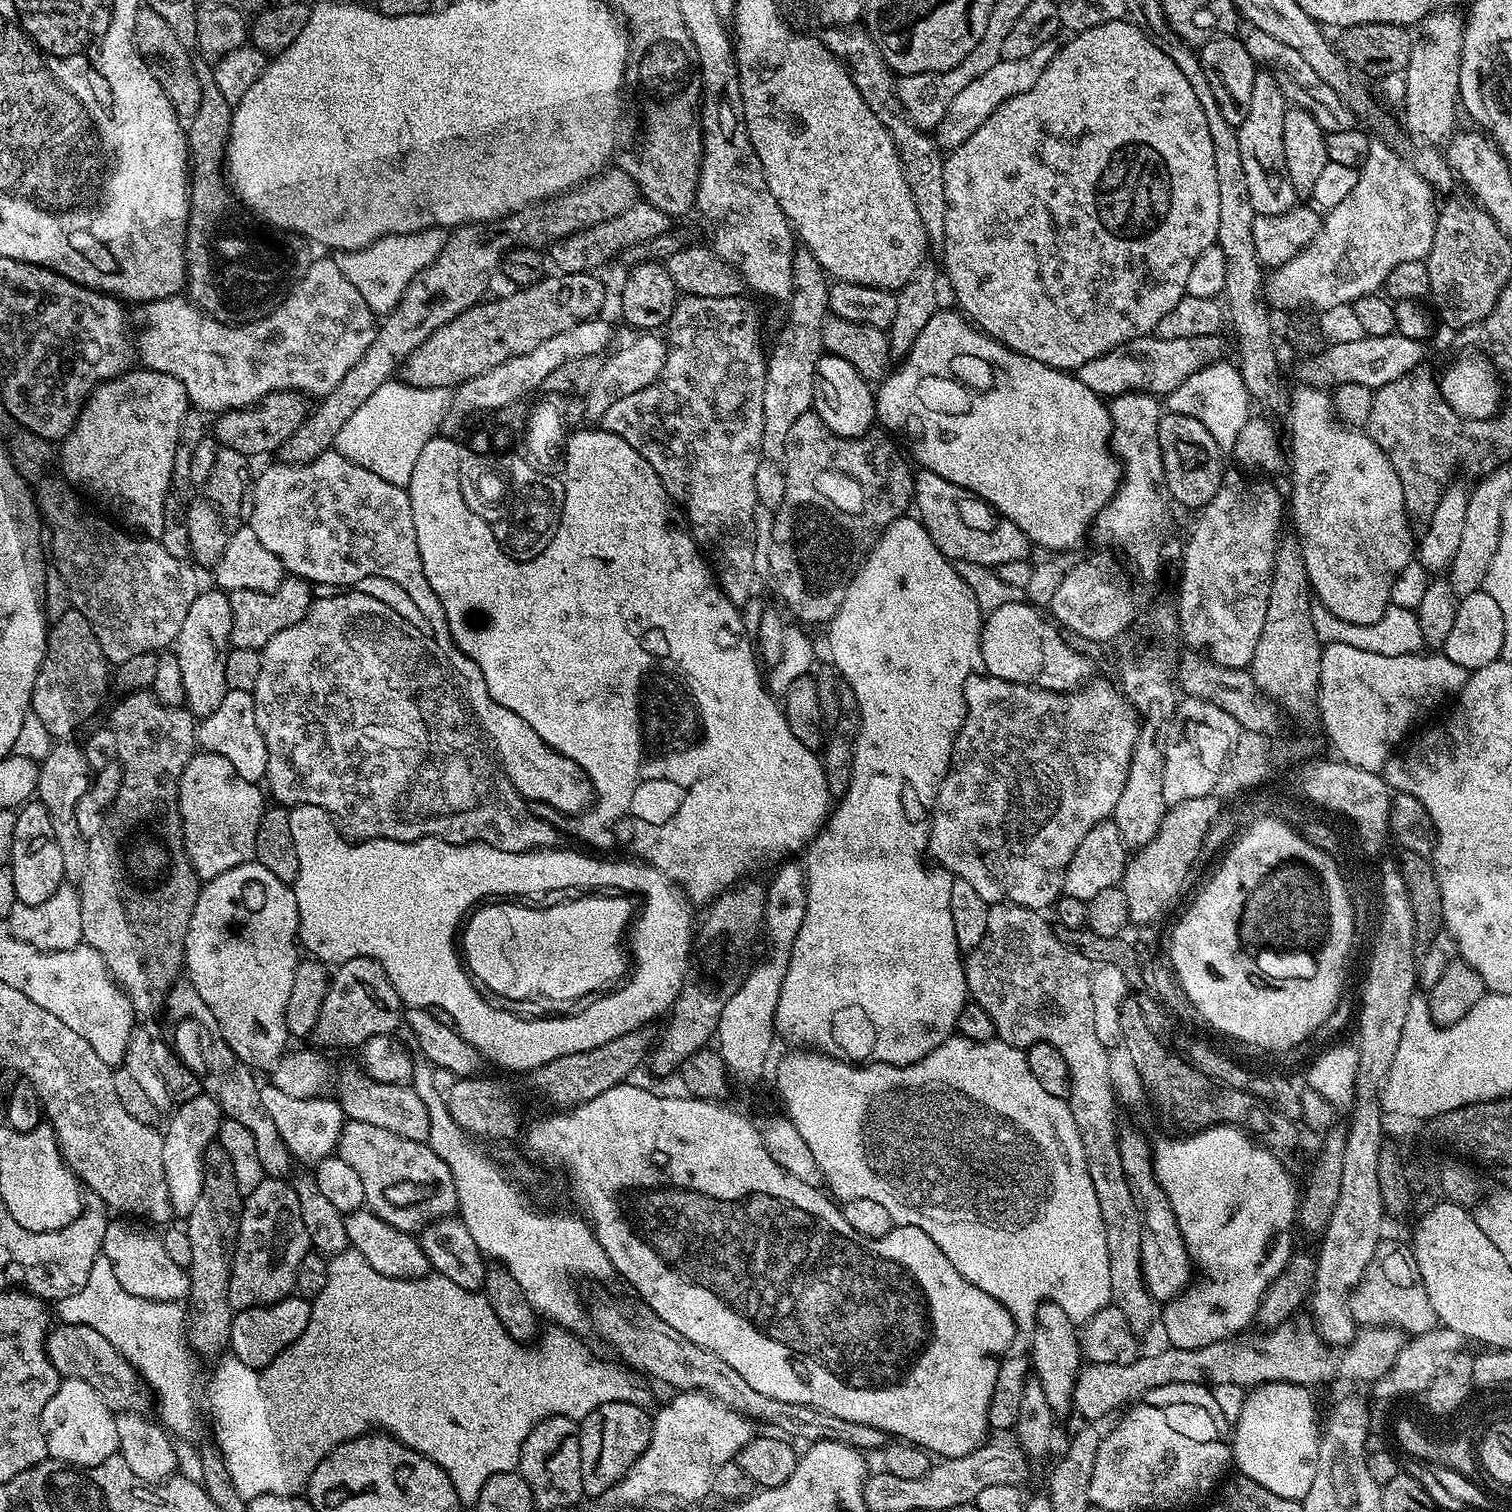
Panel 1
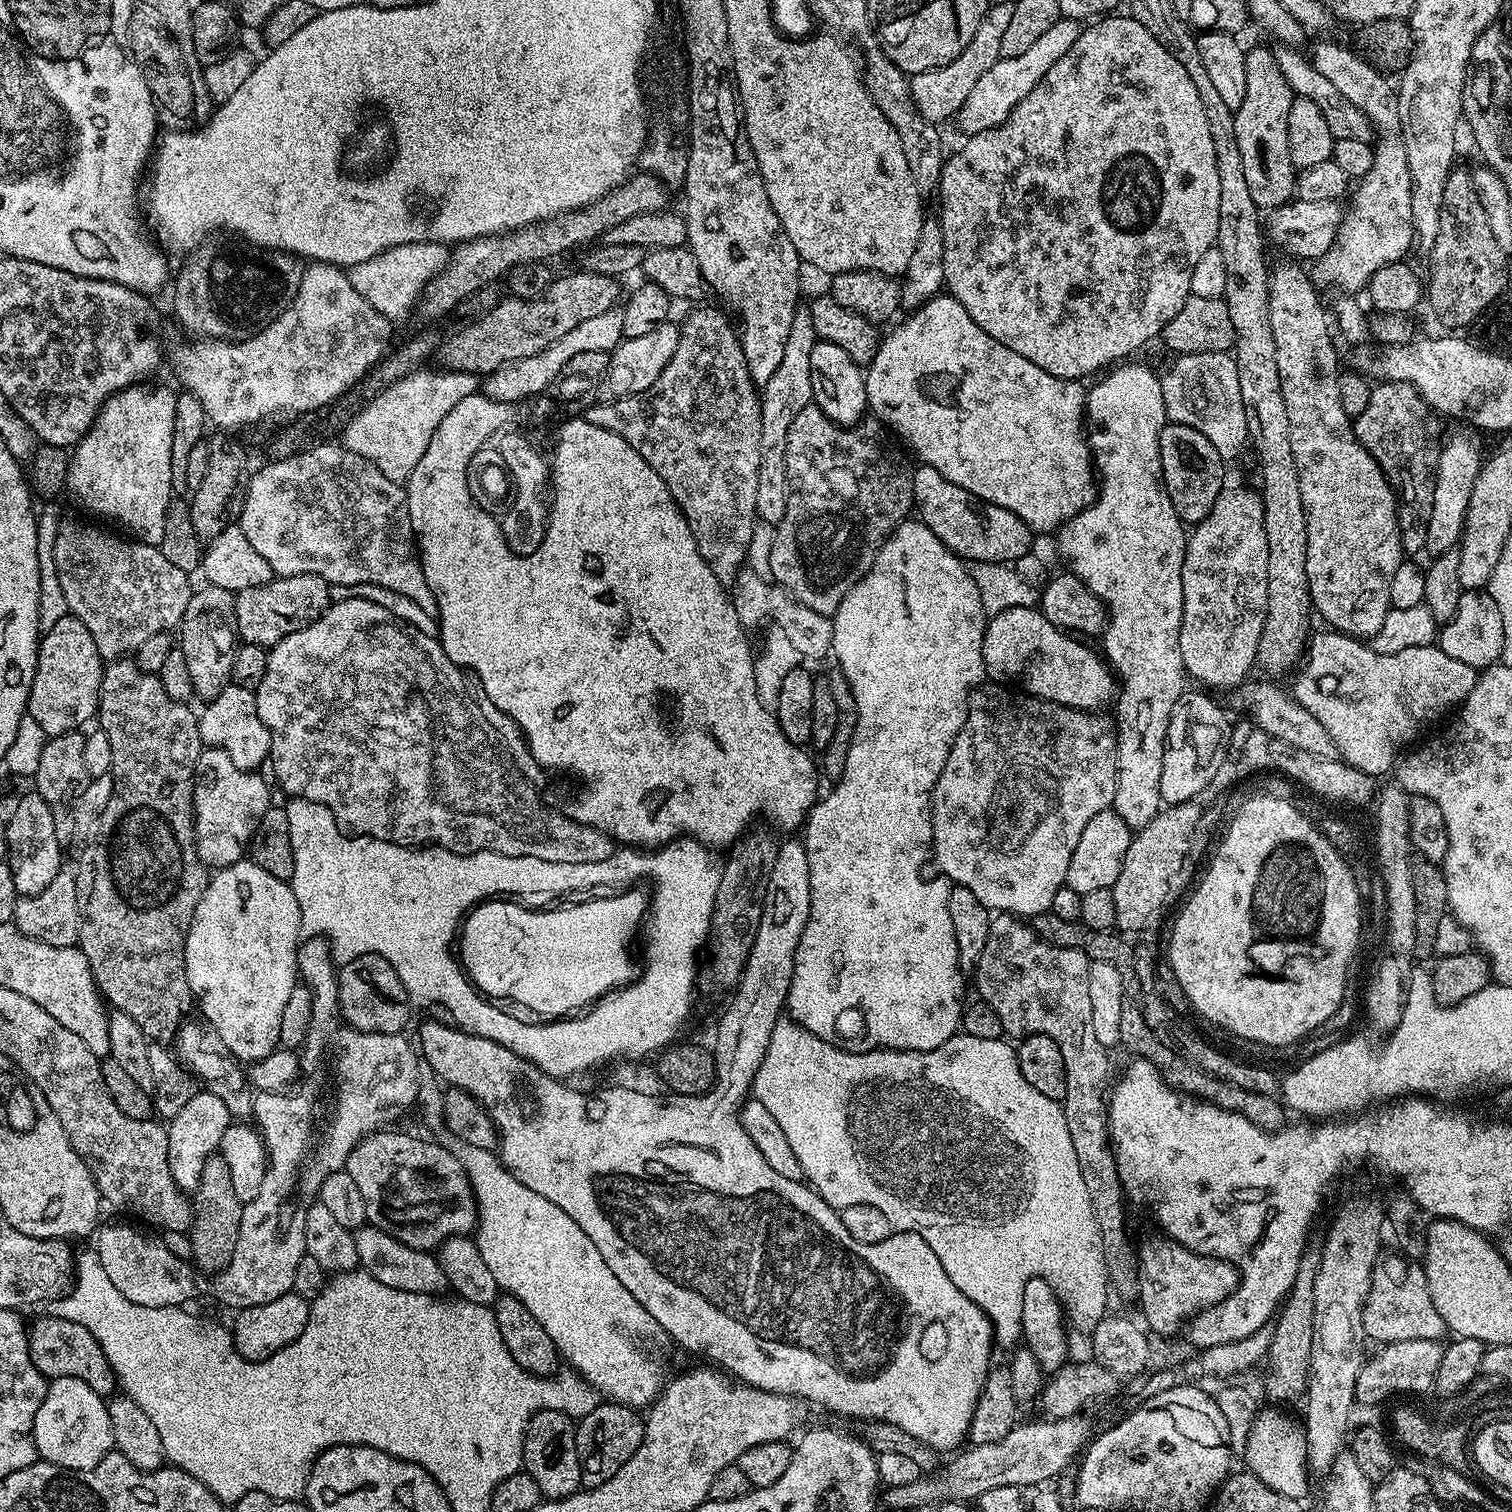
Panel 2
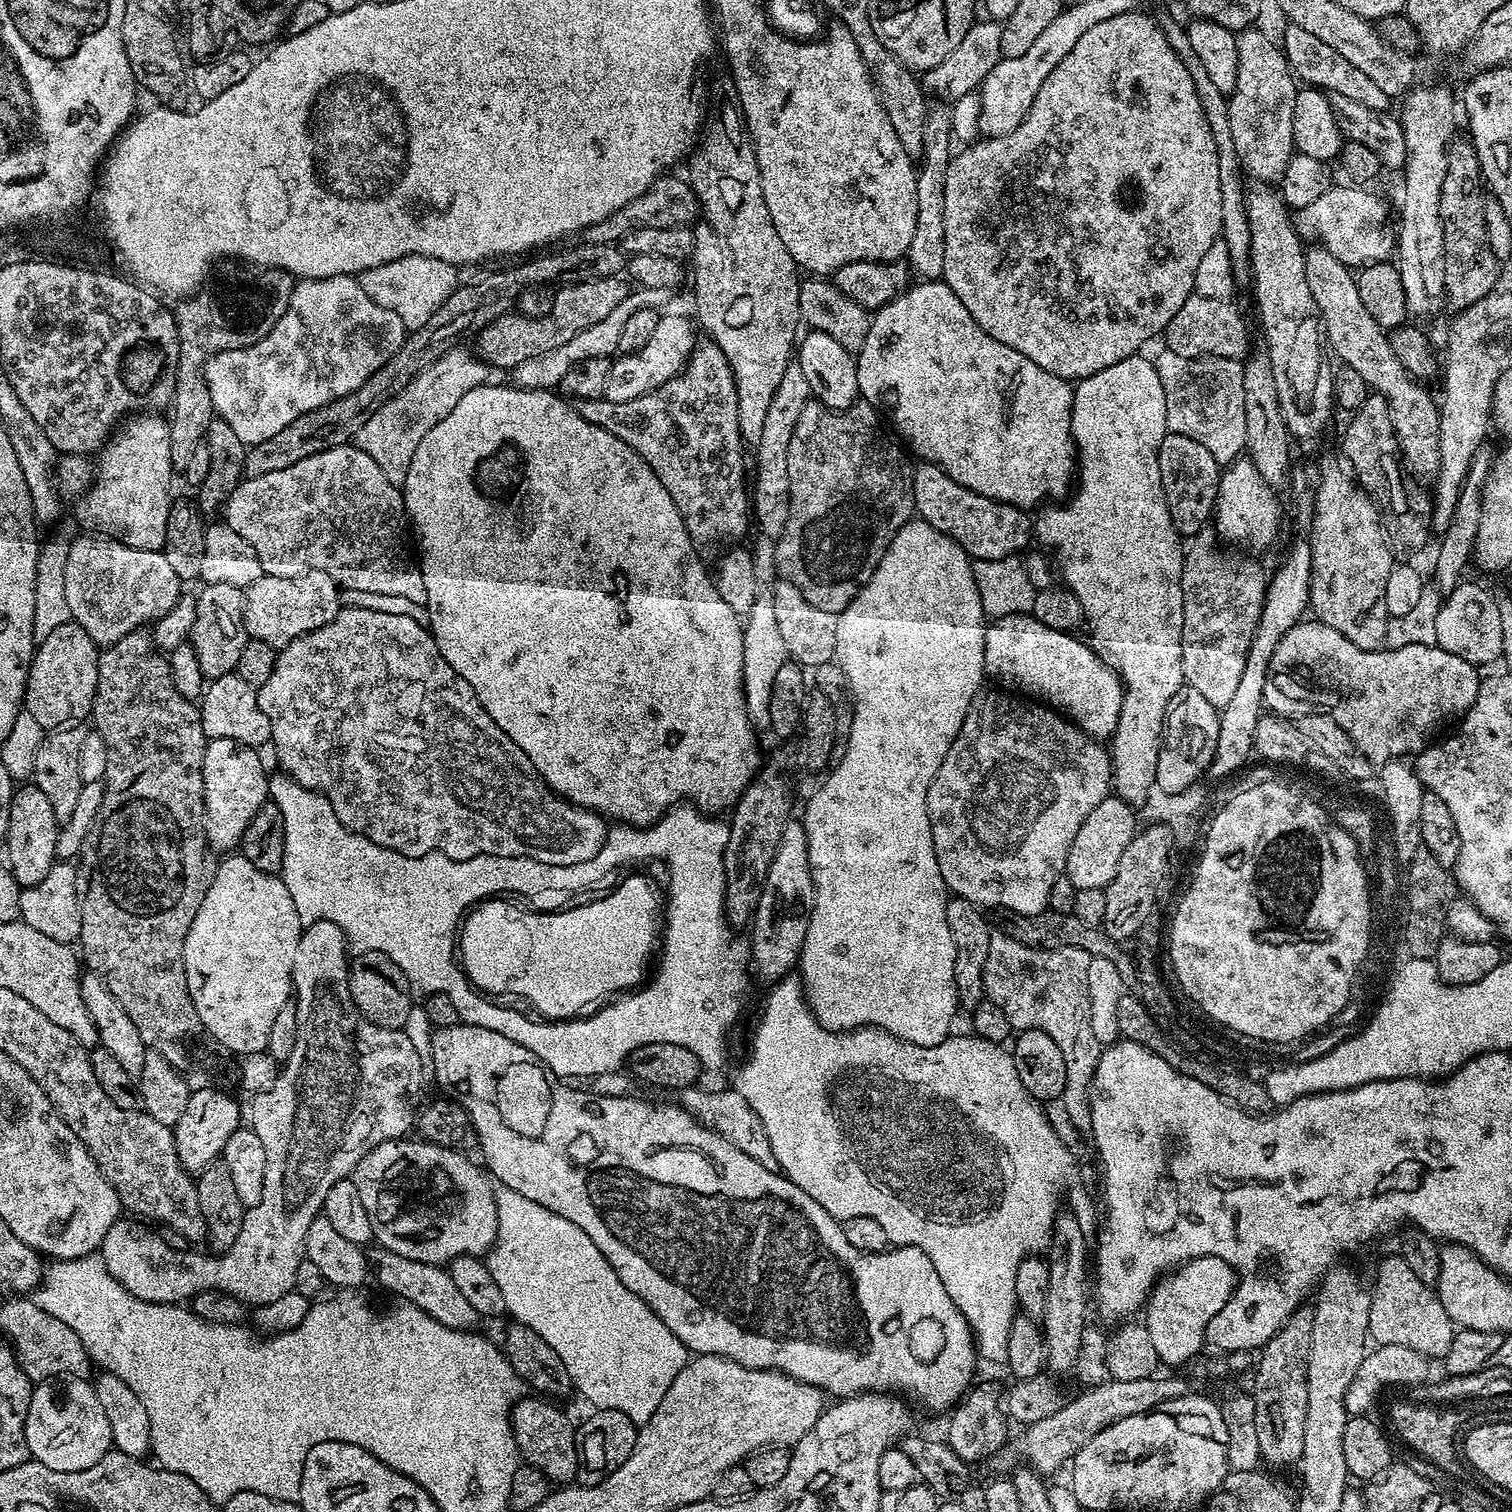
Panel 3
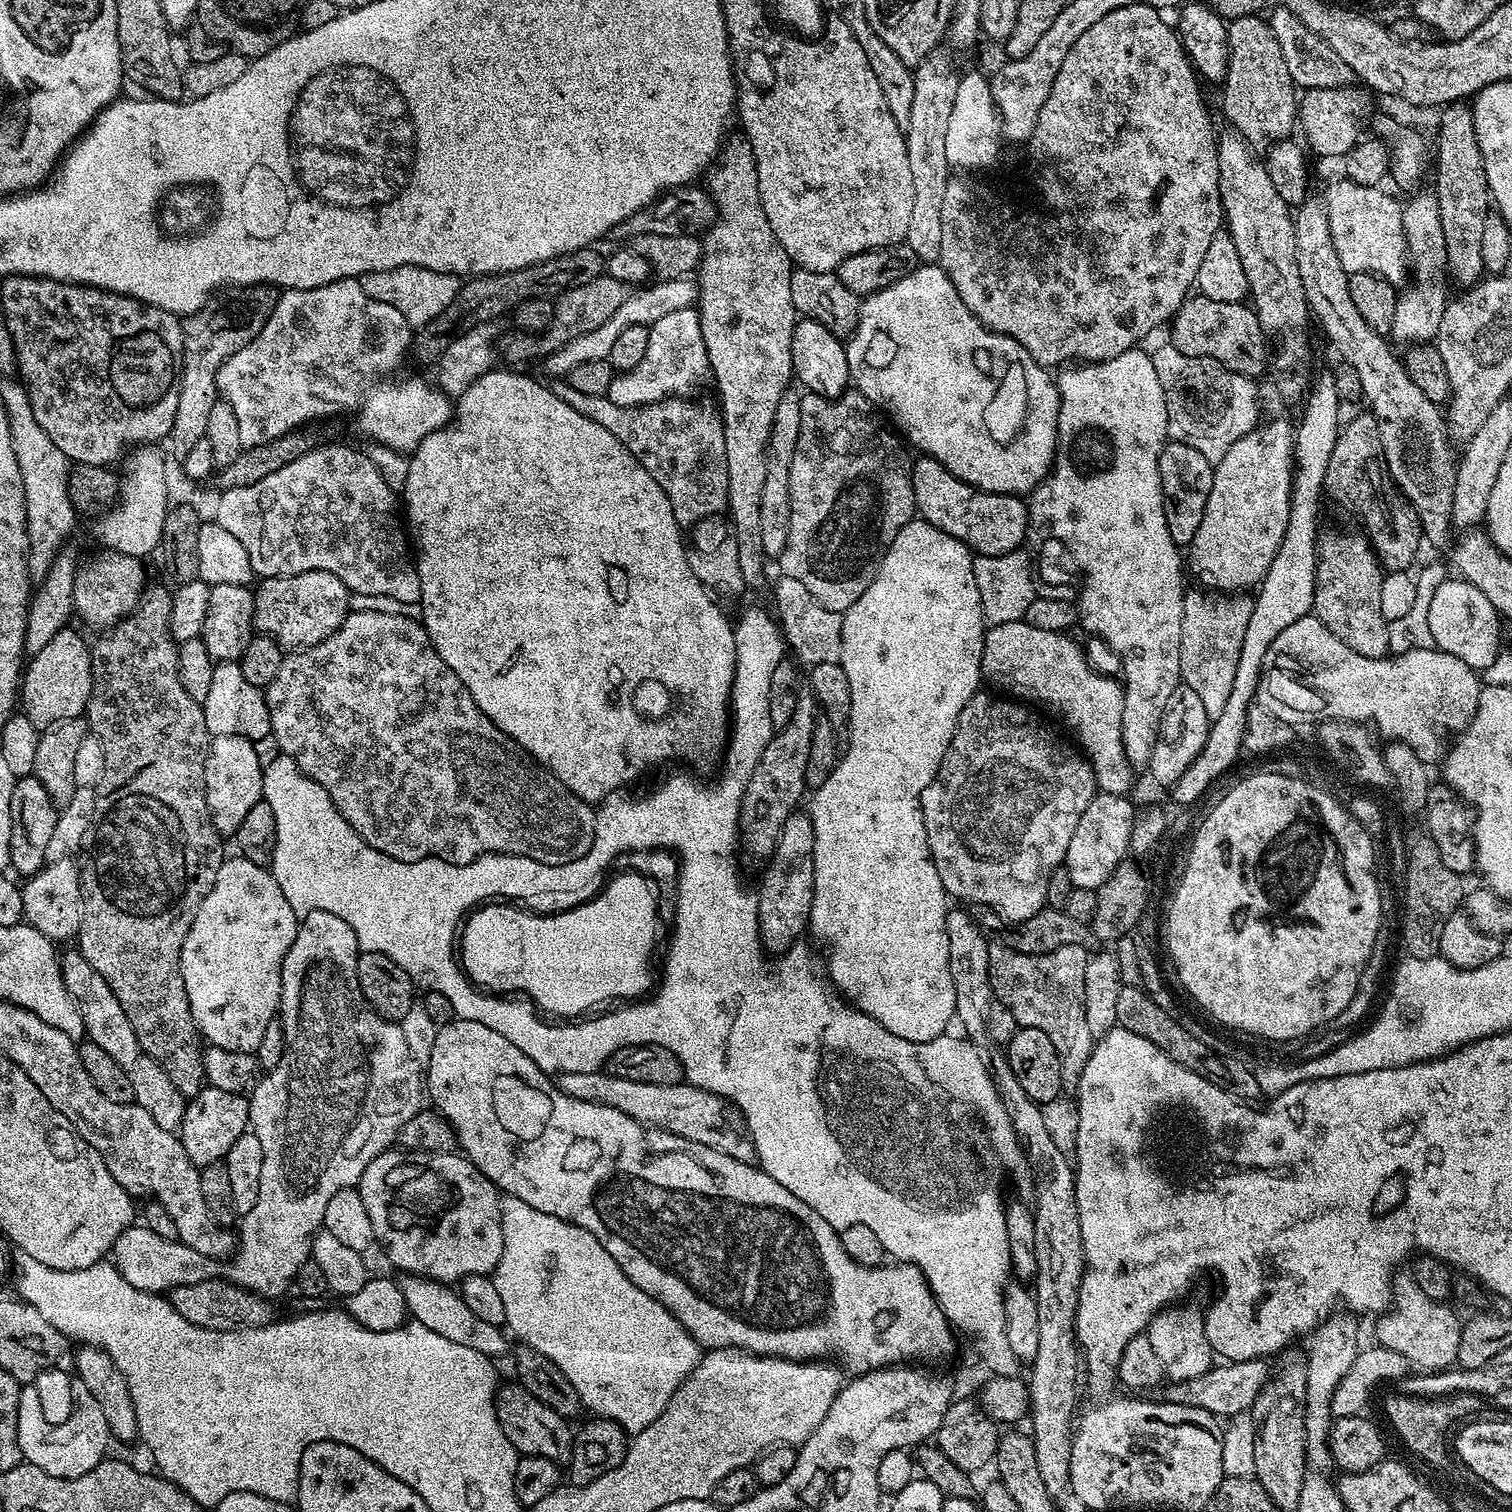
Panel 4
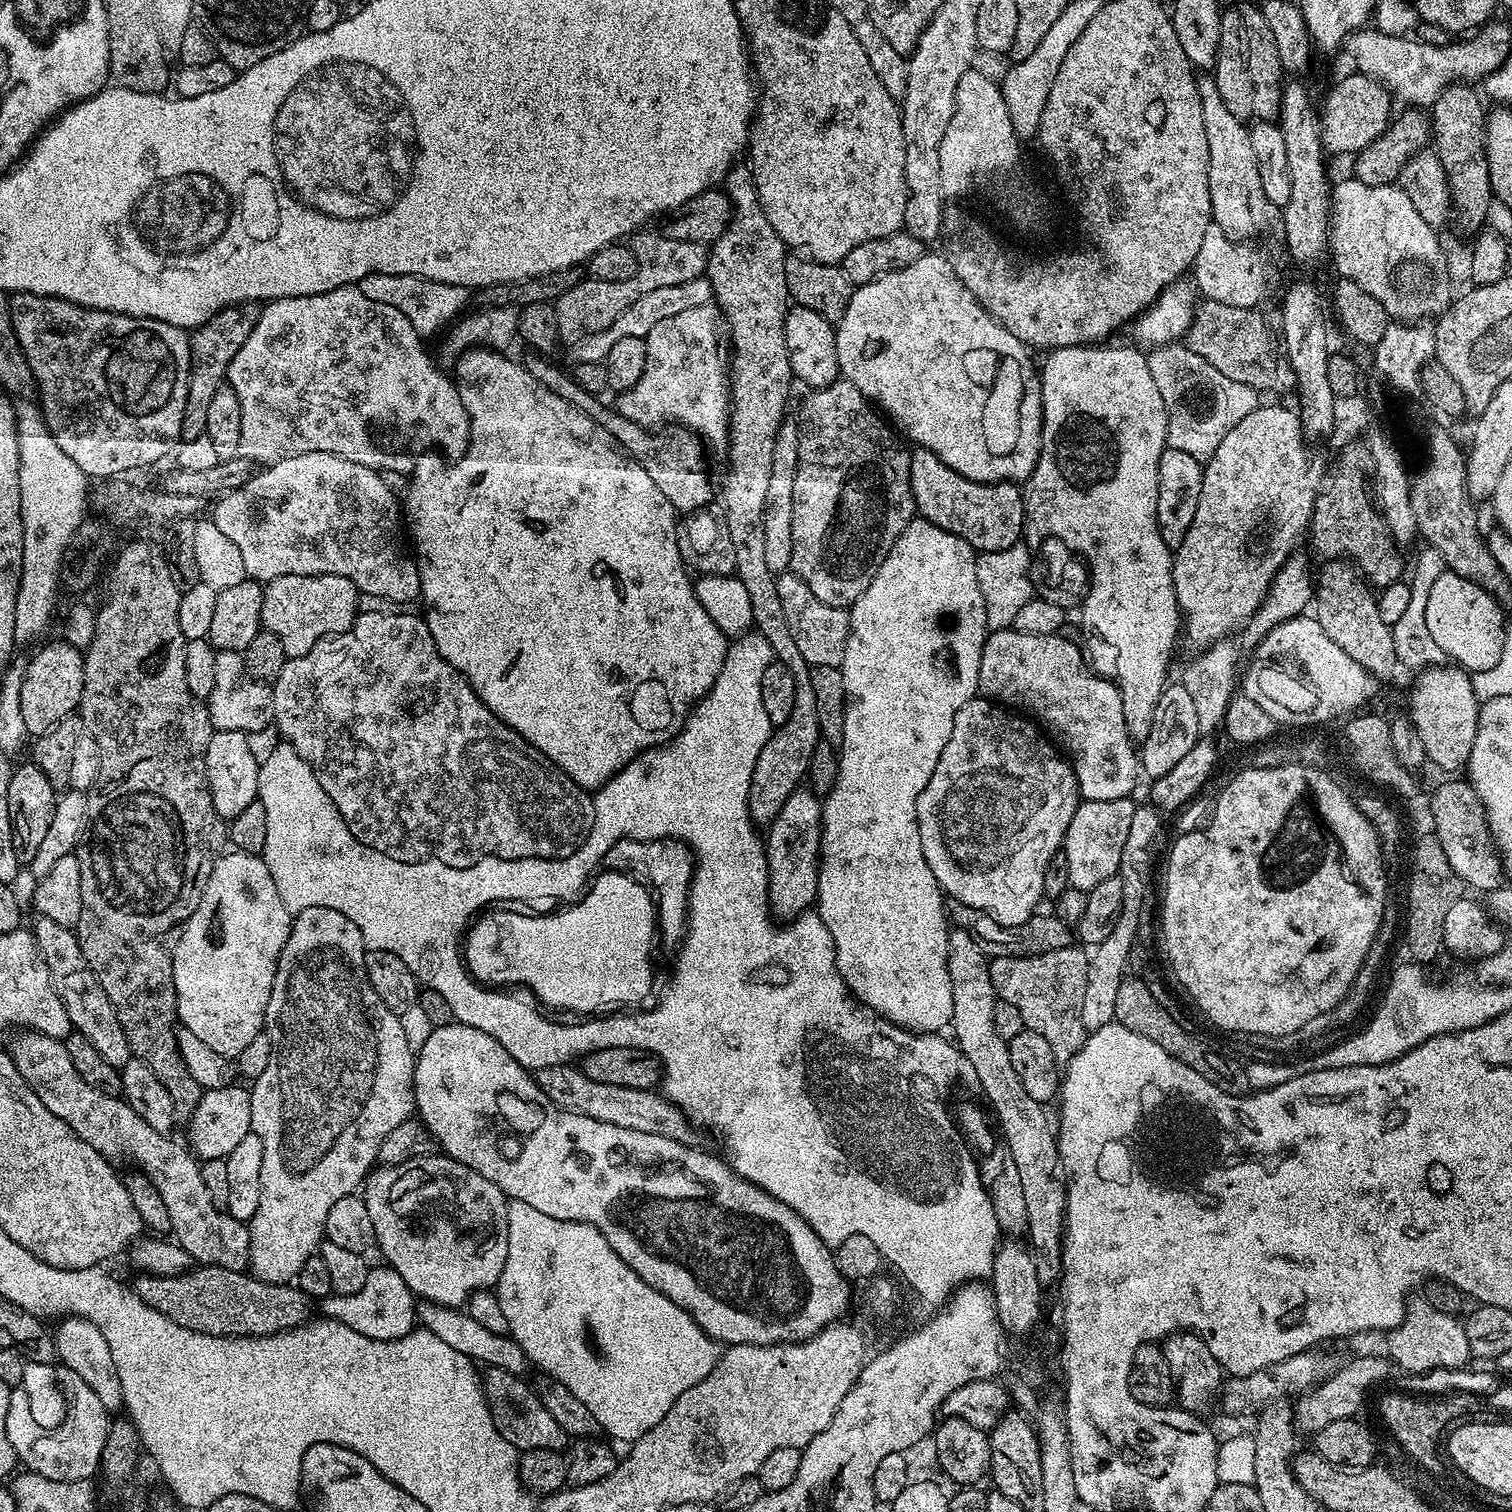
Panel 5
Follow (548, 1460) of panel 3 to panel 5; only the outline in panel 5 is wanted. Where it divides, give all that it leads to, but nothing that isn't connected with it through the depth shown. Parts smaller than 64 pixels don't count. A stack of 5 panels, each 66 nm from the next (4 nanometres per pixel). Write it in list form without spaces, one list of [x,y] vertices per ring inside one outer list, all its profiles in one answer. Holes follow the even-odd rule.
[[[485,1367],[482,1372],[482,1383],[484,1386],[484,1397],[490,1410],[490,1418],[494,1418],[494,1426],[506,1442],[510,1442],[520,1452],[530,1450],[554,1450],[564,1452],[569,1447],[570,1438],[554,1422],[550,1410],[542,1406],[537,1398],[531,1383],[527,1379],[510,1374],[501,1368]]]

